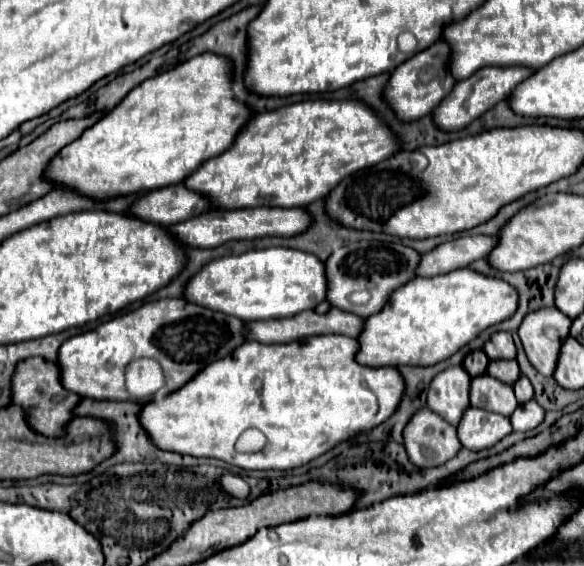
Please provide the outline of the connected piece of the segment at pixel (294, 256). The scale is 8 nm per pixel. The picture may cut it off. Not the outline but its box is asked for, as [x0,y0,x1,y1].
[185,248,327,320]

